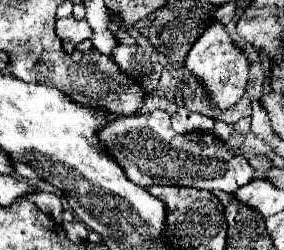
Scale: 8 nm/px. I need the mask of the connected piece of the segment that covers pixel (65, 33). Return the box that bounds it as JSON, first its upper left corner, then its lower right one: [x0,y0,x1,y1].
[57,16,93,44]

